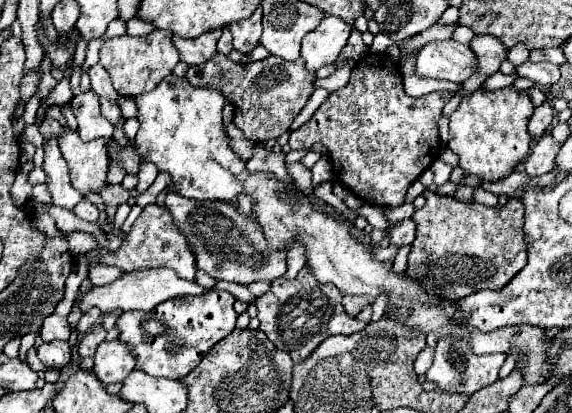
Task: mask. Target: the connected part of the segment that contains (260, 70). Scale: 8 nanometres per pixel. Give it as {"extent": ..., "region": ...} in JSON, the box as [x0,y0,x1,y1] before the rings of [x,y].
{"extent":[185,53,315,141],"region":[[[217,53],[209,61],[189,67],[185,79],[193,87],[215,87],[225,97],[229,97],[235,107],[235,125],[245,133],[249,141],[267,141],[283,135],[299,111],[307,105],[315,89],[315,73],[305,69],[303,59],[291,63],[273,55],[263,61],[243,65]]]}

